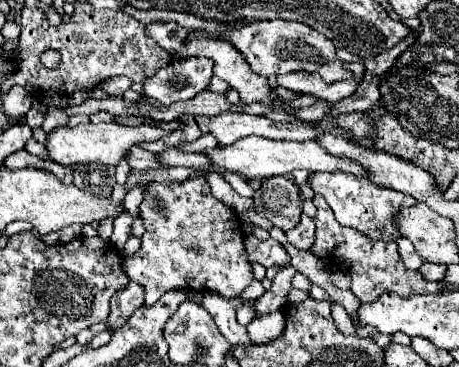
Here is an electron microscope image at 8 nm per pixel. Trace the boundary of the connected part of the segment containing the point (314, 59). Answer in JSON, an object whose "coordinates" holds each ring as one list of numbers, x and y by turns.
{"coordinates":[[272,19,272,21,252,21,246,27,234,29,226,35,210,35,202,33,204,37,222,37,230,41,238,51,244,53,248,65,252,71,256,71,262,77,268,75,284,75,294,71,318,71,324,83,336,83,344,79,352,79,352,71,344,67,344,63,336,55,334,43,318,33,316,29,296,23,296,21,284,21,284,19]]}

